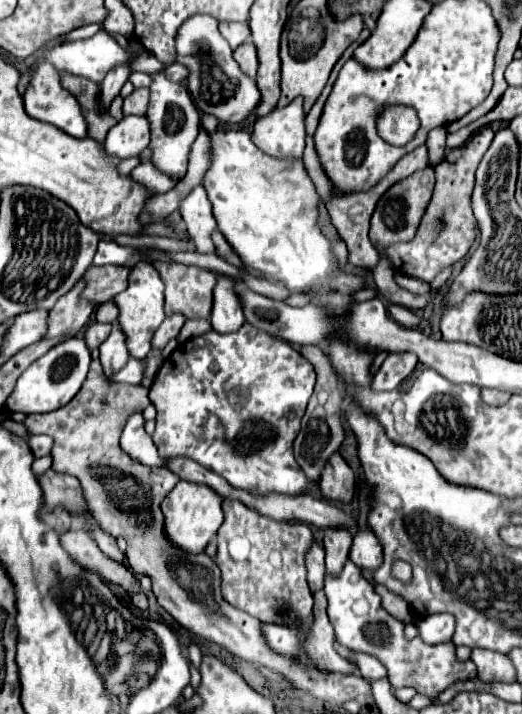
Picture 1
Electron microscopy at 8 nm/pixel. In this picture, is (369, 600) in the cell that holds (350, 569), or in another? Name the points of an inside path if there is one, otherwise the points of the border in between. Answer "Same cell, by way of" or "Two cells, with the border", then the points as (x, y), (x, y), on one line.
Same cell, by way of (344, 584), (358, 589), (368, 589)

